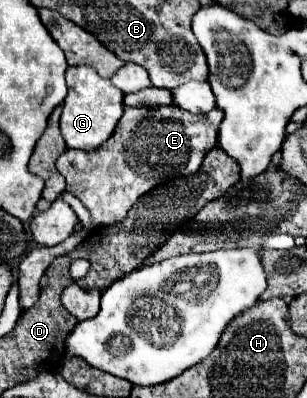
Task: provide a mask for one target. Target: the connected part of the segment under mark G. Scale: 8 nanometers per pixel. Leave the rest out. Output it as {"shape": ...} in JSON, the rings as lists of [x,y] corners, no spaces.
{"shape":[[[70,66],[66,72],[66,82],[68,96],[62,104],[60,118],[60,130],[66,140],[66,146],[78,150],[96,150],[110,138],[124,112],[124,92],[120,88],[114,88],[108,78],[98,76],[98,72],[90,66]]]}

